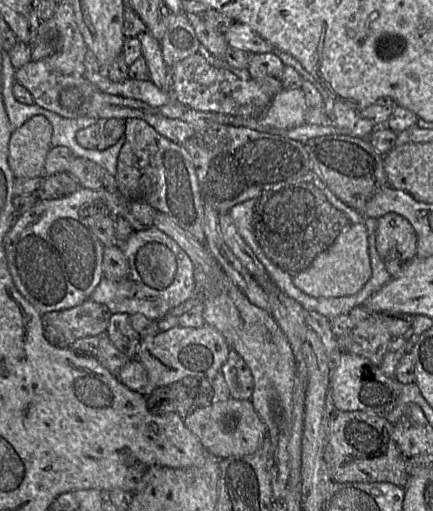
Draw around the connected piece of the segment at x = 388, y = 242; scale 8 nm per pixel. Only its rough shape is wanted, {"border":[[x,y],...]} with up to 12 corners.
{"border":[[396,213],[377,219],[383,261],[416,258],[417,235]]}

